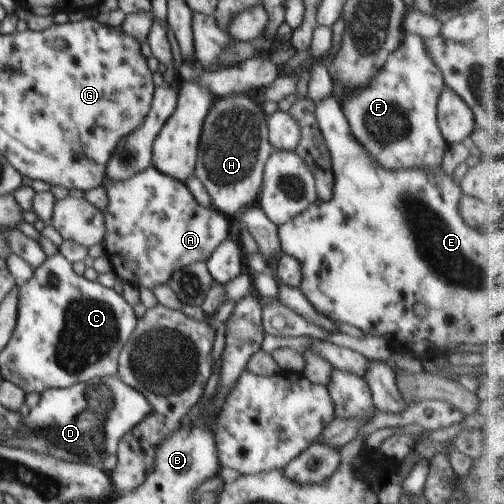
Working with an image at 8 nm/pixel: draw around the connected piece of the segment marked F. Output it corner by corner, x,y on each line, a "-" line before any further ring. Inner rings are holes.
404,32
402,44
388,56
388,60
368,86
344,94
341,109
350,124
354,138
364,146
364,150
368,150
368,154
384,170
422,168
422,170
436,171
442,164
447,145
437,123
438,98
444,87
442,73
430,58
424,38

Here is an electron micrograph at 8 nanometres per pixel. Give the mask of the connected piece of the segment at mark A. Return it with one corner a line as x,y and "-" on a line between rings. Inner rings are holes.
153,166
122,182
107,179
105,186
108,194
108,206
103,212
106,224
106,234
102,242
105,256
110,260
117,276
138,289
152,290
154,286
167,285
176,270
197,262
206,262
225,238
228,238
230,224
225,214
214,206
200,206
185,183
162,174

